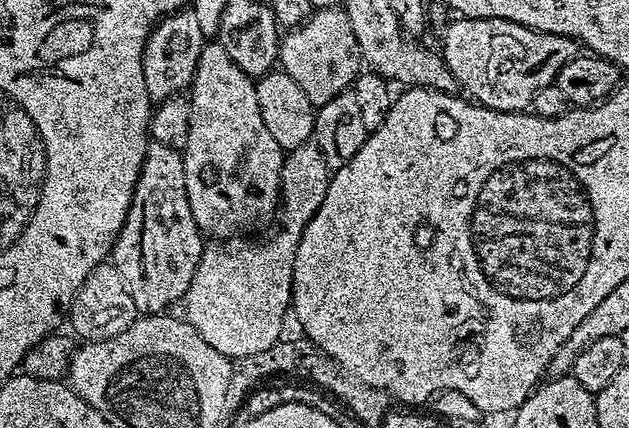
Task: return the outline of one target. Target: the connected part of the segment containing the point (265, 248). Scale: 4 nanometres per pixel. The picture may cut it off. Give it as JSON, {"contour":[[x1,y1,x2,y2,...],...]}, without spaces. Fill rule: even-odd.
{"contour":[[306,144,288,151,284,155,281,164,281,197,279,199,279,222,281,218,281,227,270,238,257,238,254,242,245,242,249,240,237,240,234,242,213,240,202,249,199,268,195,268,195,276,191,276,191,288,186,292,183,299,183,307,185,306,183,314,188,322,199,332,199,336,203,336,203,340,207,340,207,344,211,344,211,348,215,348,215,352,219,352,224,358,236,360,238,358,246,358,247,356,255,356,255,352,264,352,266,348,271,348,274,344,281,341,283,312,291,309,291,303,293,301,293,265,295,264,297,245,301,239,303,228,309,223,311,216,315,216,319,204,323,204,323,196,327,196,330,177,331,171,329,165,323,160,323,156,319,152,316,144]]}

